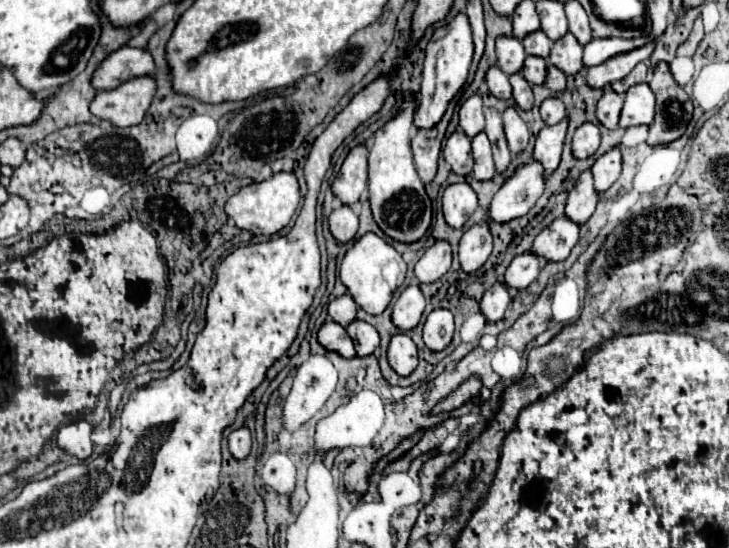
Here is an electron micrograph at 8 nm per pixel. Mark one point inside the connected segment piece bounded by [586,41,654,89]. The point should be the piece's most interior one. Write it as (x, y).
(599, 76)

